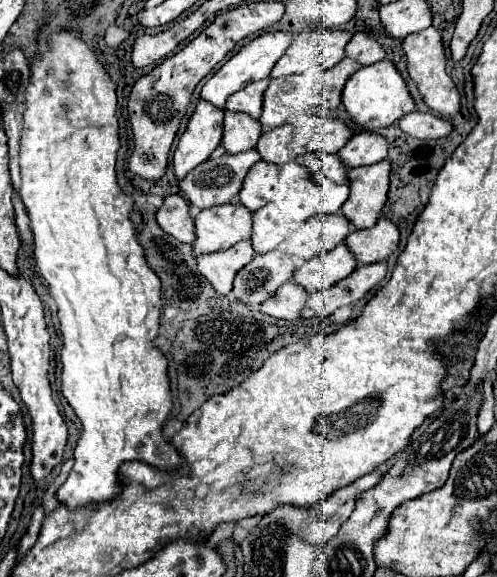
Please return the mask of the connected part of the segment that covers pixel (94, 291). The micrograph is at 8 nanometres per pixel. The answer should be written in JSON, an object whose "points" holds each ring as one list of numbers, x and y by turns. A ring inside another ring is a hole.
{"points":[[58,32,50,36,48,52,44,56,38,56,36,62,32,62,32,78,30,86,26,88,26,114,24,114,24,132,22,132,22,144,20,144,20,166,22,166,22,186,20,186,20,198,28,210,28,216,32,220,32,232,34,232,34,254,36,254,36,268,38,272,46,278,50,286,50,294,58,304,58,320,60,320,60,330,64,338,64,348,62,348,62,394,80,418,84,432,78,440,78,446,74,450,74,468,68,476,68,480,58,488,56,498,70,508,76,506,86,506,86,504,96,504,114,498,120,492,120,480,118,480,118,468,126,460,142,460,150,466,156,466,160,470,174,470,178,468,180,456,176,450,162,438,162,424,172,408,172,398,170,398,170,386,168,386,168,374,166,374,166,358,162,356,160,350,154,348,152,340,158,334,158,316,160,316,160,280,158,276,150,270,144,258,144,250,136,240,134,224,130,222,130,210,132,210,132,198,124,194,118,188,116,182,116,152,120,148,118,140,118,118,116,118,116,84,110,80,110,76,104,72,102,64,98,58,92,54,92,50,78,38,74,32]]}

